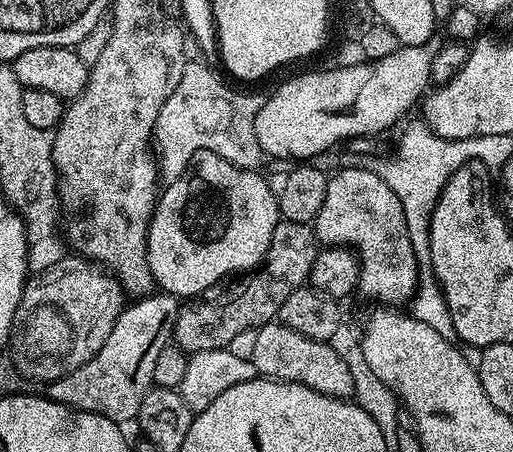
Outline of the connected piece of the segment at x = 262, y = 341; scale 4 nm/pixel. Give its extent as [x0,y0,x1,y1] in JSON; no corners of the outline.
[252,321,354,400]

